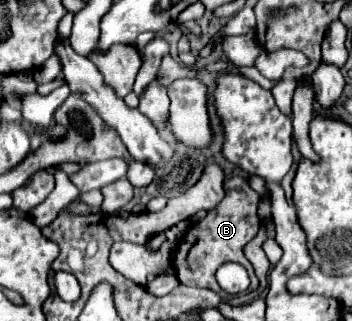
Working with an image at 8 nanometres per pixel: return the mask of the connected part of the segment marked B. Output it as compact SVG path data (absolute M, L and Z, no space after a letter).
M230 178L224 182L224 200L208 212L208 216L202 222L196 222L186 236L180 240L176 256L174 256L174 266L176 266L176 274L180 278L182 284L186 286L196 286L196 288L210 288L214 292L220 294L218 282L214 278L214 272L218 270L218 266L222 266L224 262L238 262L242 264L248 274L250 274L250 288L248 290L256 290L258 288L258 278L254 274L252 264L248 262L248 258L244 256L244 246L258 234L260 230L260 218L258 218L258 202L260 202L260 194L254 192L248 184L248 178Z

